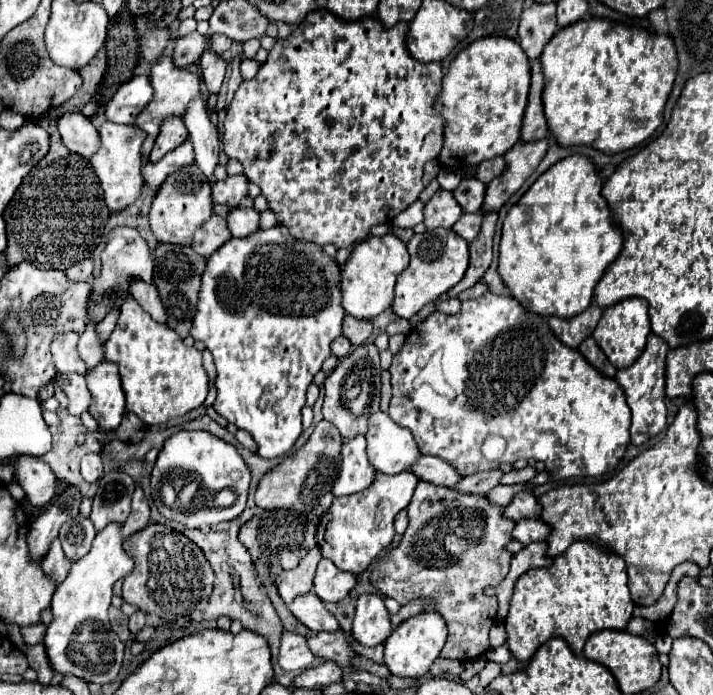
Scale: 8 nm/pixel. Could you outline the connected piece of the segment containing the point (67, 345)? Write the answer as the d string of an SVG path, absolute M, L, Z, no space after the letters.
M68 333L64 337L54 339L52 343L52 357L58 367L58 373L78 373L86 375L86 363L78 353L78 339L80 335Z

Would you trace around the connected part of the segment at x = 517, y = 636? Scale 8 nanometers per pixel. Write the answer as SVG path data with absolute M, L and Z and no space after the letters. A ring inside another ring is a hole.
M574 541L562 555L554 559L550 567L530 569L518 579L510 601L510 613L506 617L506 643L518 661L530 661L536 649L550 637L562 637L576 655L582 655L582 647L588 635L600 629L626 629L632 611L634 603L628 589L626 561L614 551L608 551L604 545L596 545L592 541Z

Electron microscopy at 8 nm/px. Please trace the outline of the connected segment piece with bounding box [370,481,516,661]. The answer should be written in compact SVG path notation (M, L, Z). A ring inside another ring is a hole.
M420 481L416 485L414 497L406 507L410 523L402 537L402 543L392 549L371 574L371 583L382 593L396 599L400 605L418 597L432 597L436 601L434 607L426 611L438 611L448 623L448 641L442 649L440 657L456 659L456 661L472 661L474 657L484 655L488 645L488 631L494 625L498 599L496 595L488 595L488 589L494 589L502 583L508 573L512 553L506 551L506 545L512 541L514 521L504 517L504 507L494 505L486 499L486 495L466 495L450 487L440 487L428 481Z

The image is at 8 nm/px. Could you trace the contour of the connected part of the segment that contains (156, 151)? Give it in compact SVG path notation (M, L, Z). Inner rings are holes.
M166 119L162 123L162 129L160 129L160 135L156 139L156 145L150 153L150 161L152 163L158 163L168 151L176 149L178 145L182 145L184 141L188 139L188 129L184 125L182 119Z

